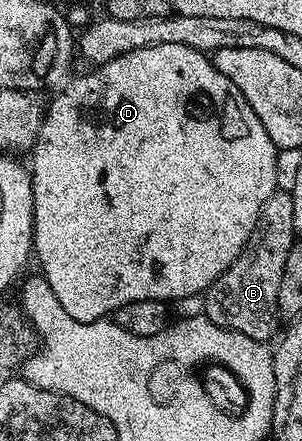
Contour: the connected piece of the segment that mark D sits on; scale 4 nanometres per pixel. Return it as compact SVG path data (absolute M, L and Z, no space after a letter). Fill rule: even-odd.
M148 46L144 50L132 50L112 58L112 62L86 70L83 76L71 75L66 83L53 93L46 104L46 117L36 138L32 155L28 160L34 182L34 247L33 255L46 277L56 302L72 314L72 318L87 324L93 320L105 320L120 306L128 302L140 302L147 298L184 300L187 296L201 297L205 289L232 266L248 242L260 210L268 198L278 191L279 150L273 144L264 125L252 110L247 98L236 88L231 78L225 77L205 52L197 52L188 46Z

